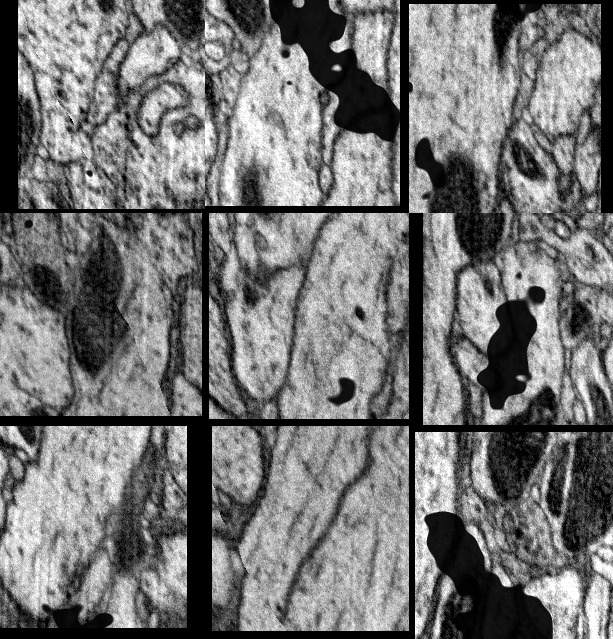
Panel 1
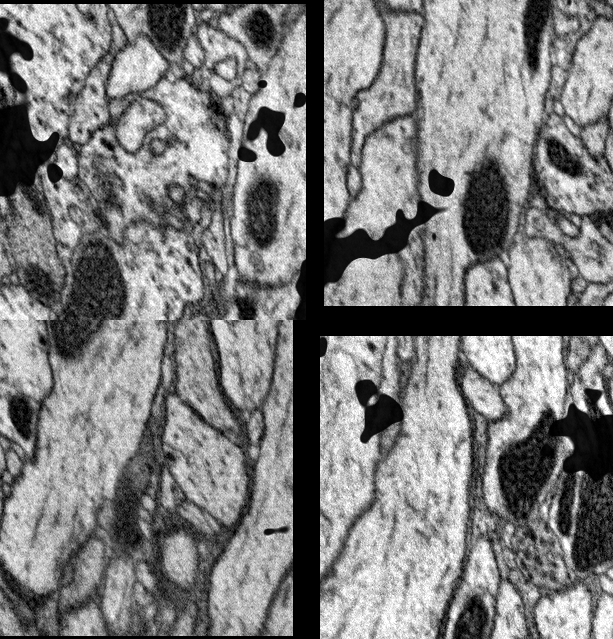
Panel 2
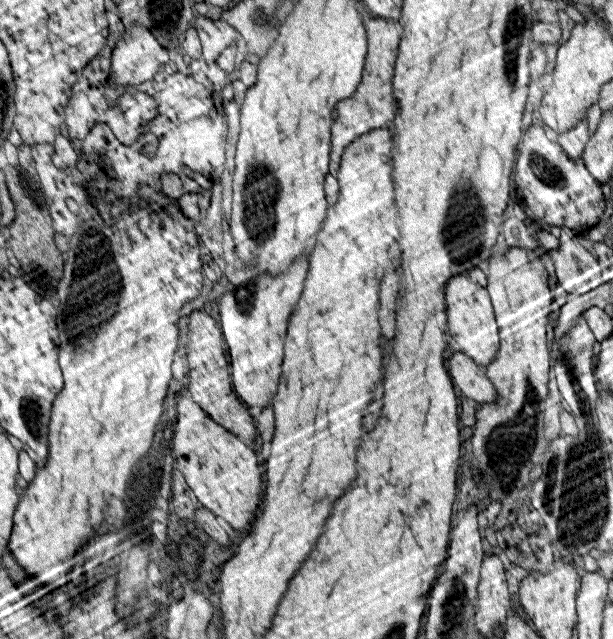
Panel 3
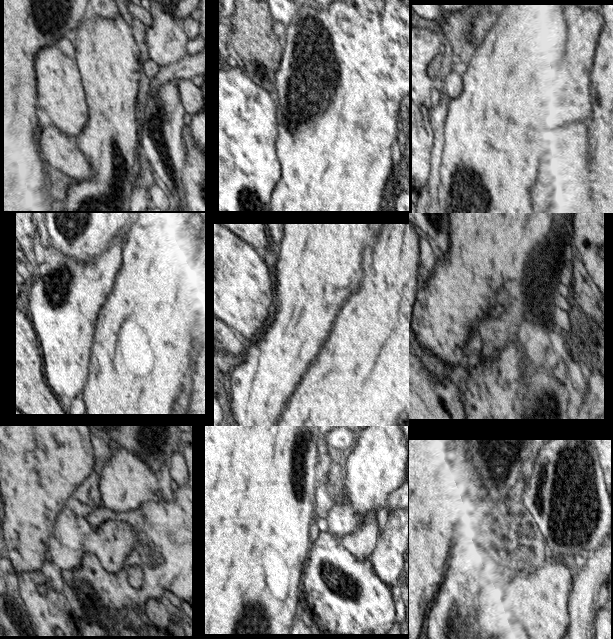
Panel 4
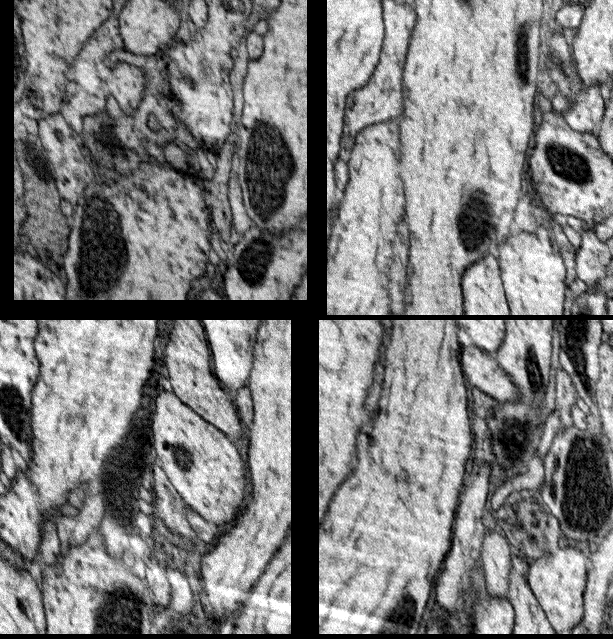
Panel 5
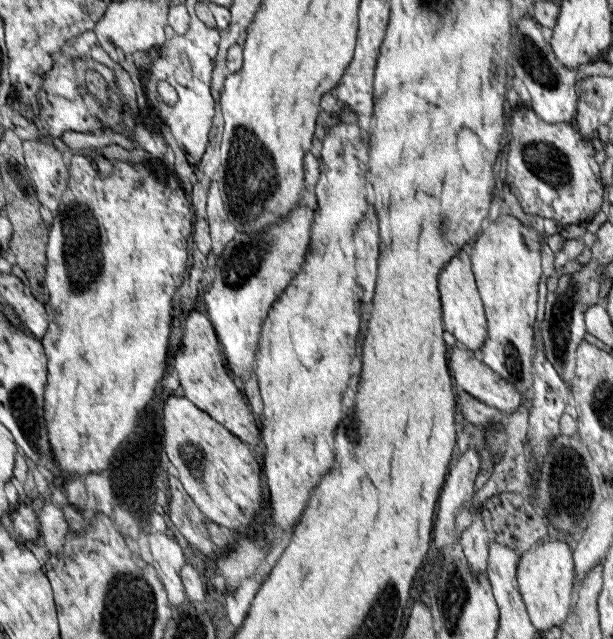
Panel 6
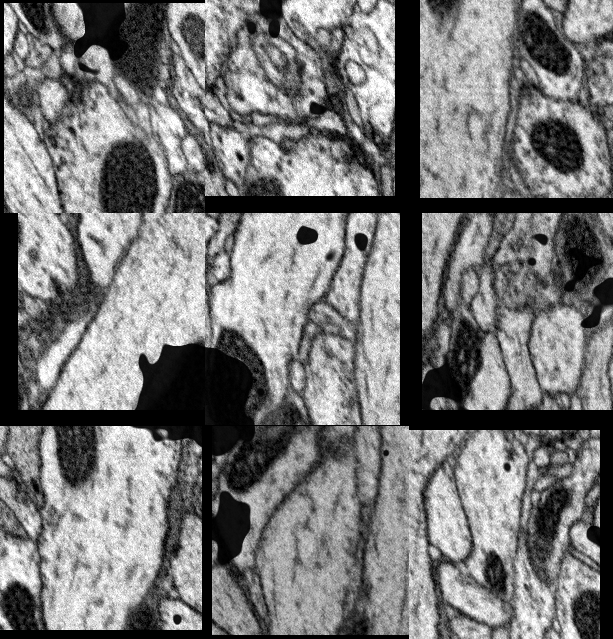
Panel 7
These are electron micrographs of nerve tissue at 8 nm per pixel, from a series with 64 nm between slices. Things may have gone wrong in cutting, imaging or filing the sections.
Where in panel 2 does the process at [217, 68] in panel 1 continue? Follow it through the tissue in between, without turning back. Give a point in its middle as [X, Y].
[136, 186]

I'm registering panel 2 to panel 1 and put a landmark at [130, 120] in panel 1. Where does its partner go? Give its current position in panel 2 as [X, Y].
[118, 140]

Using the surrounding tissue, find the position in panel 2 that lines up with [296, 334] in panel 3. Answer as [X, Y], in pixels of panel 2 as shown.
[282, 331]

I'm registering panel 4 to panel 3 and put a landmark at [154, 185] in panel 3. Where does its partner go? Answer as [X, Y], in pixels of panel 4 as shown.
[144, 617]

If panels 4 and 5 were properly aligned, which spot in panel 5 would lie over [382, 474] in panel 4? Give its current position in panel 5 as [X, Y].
[610, 58]

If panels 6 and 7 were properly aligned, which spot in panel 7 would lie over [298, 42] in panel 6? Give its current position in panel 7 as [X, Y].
[289, 254]

